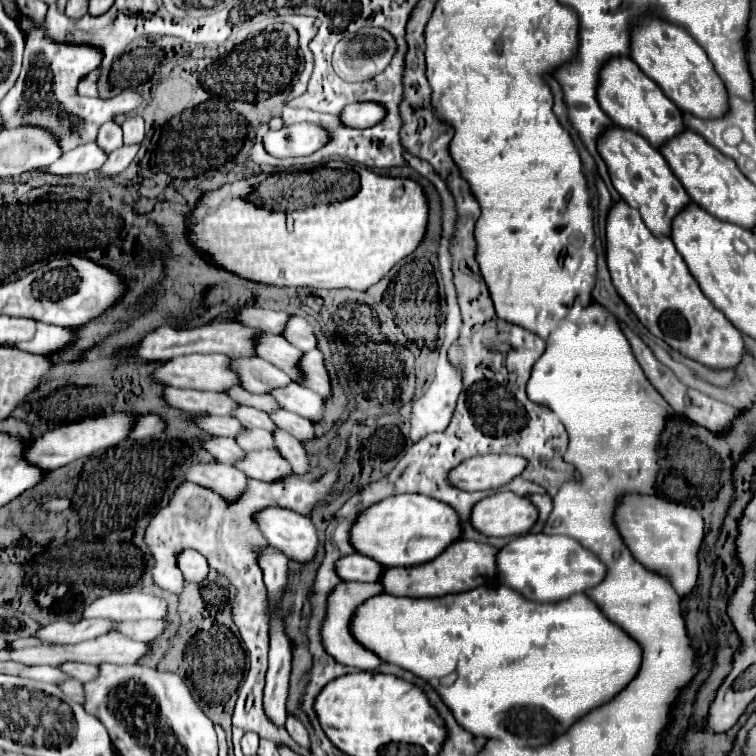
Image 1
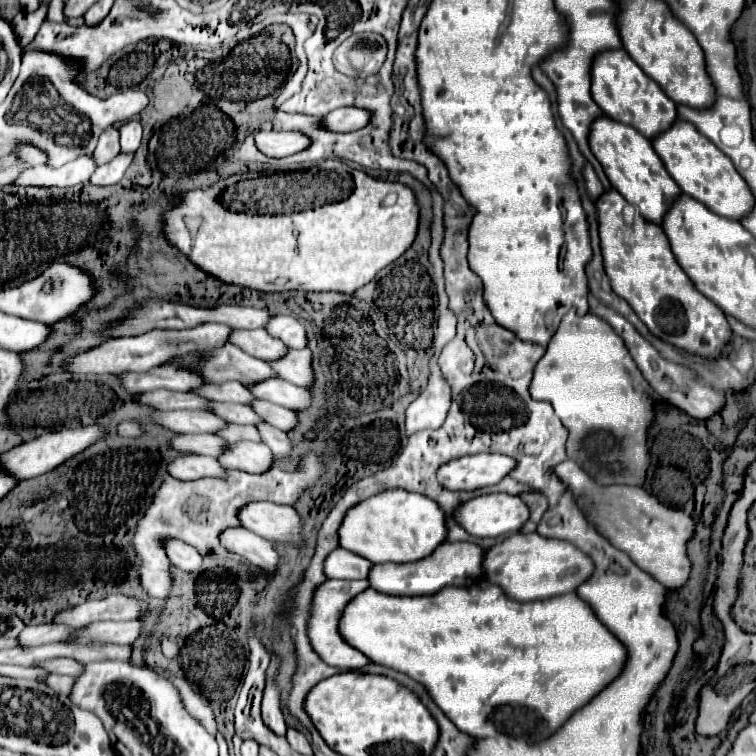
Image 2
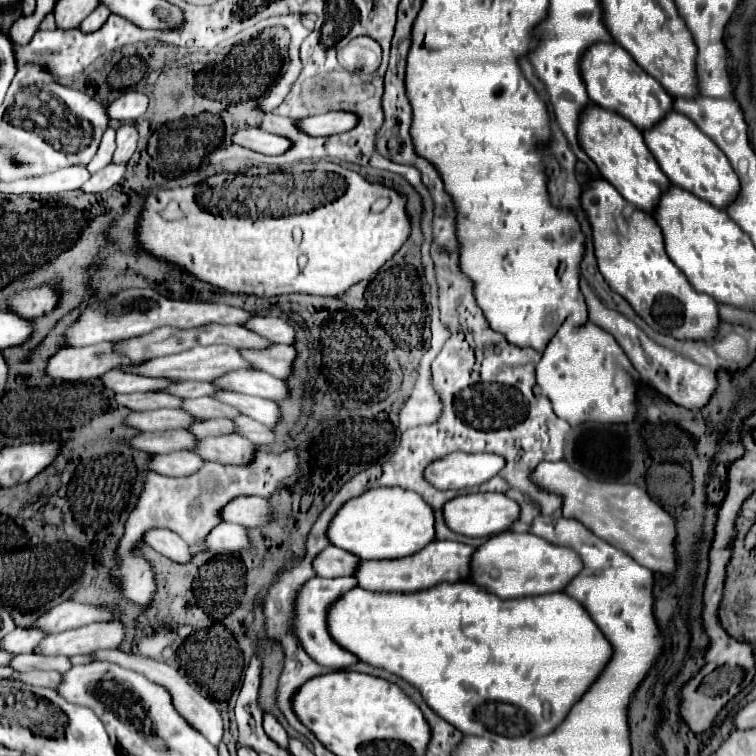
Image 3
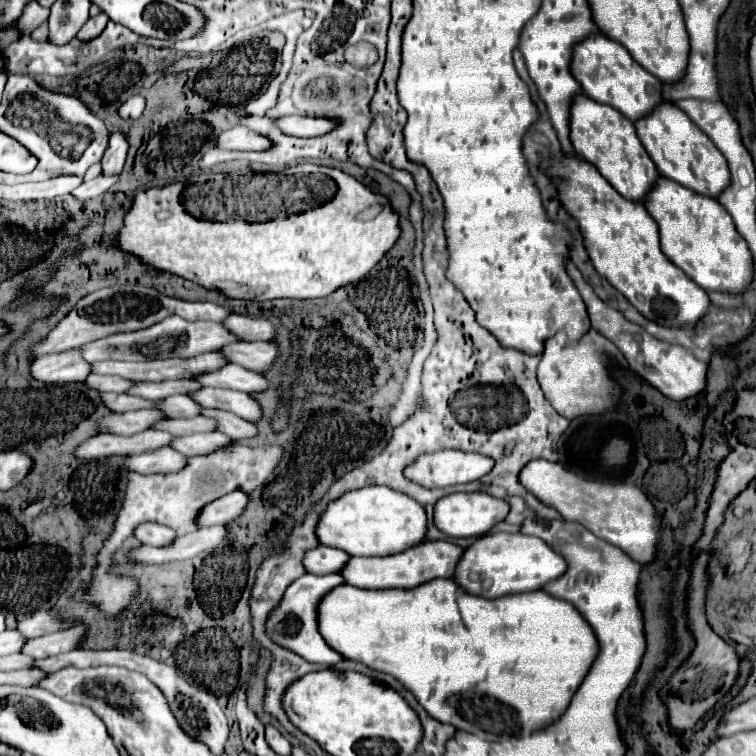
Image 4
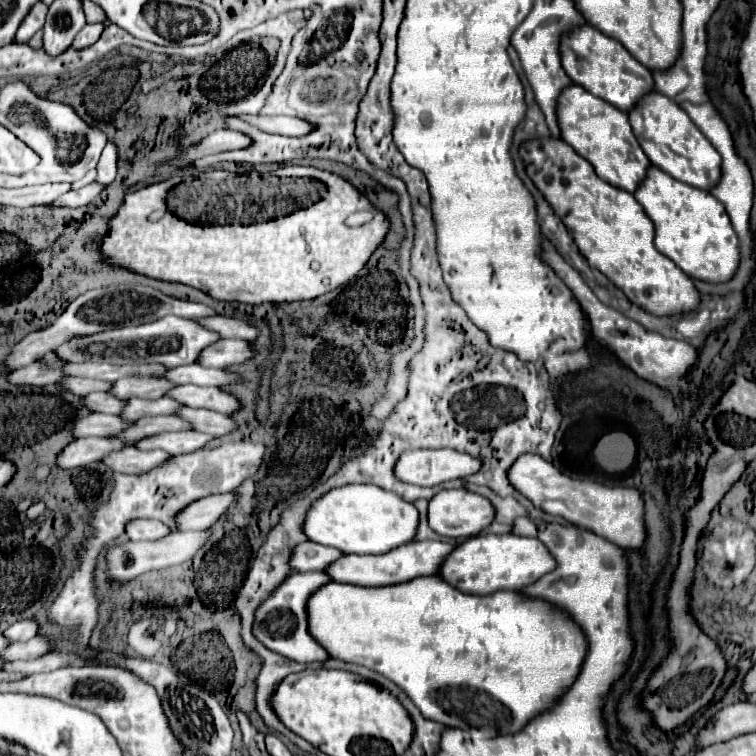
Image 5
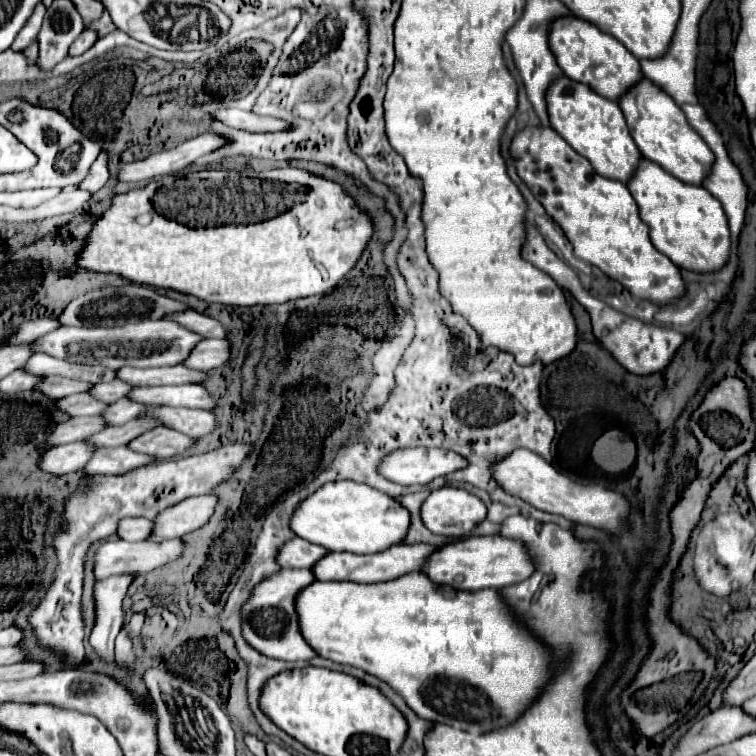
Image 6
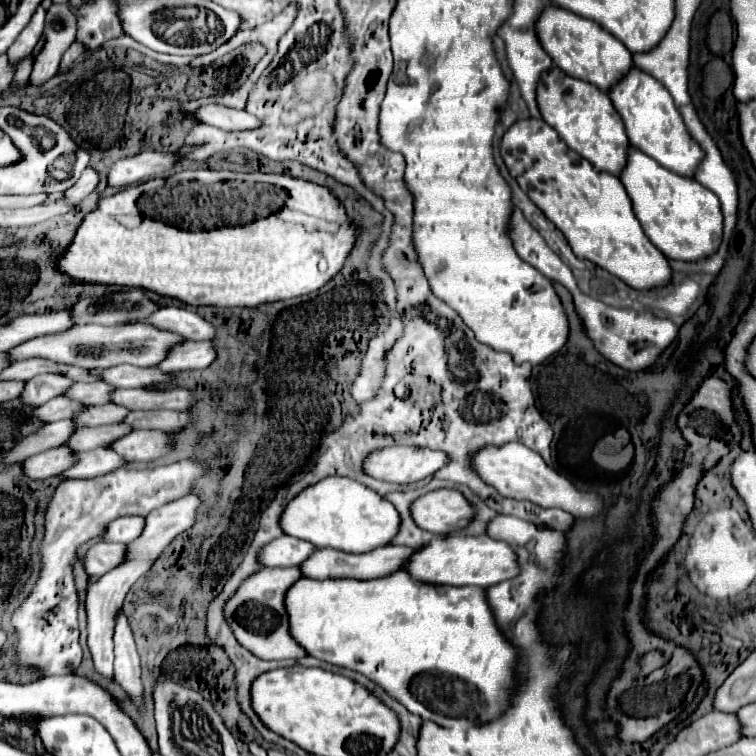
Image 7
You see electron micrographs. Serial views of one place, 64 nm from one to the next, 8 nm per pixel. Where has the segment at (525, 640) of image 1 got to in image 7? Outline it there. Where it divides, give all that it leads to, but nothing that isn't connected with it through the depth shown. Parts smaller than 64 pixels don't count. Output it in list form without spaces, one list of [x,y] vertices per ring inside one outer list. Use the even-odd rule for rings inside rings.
[[[404,570],[372,580],[300,578],[292,584],[292,588],[288,588],[284,606],[288,608],[292,638],[304,646],[308,656],[364,674],[392,698],[400,700],[400,704],[404,704],[412,714],[418,714],[424,720],[432,720],[444,728],[474,728],[498,718],[508,706],[514,684],[512,666],[516,666],[518,650],[496,626],[484,588],[424,584],[412,580]]]

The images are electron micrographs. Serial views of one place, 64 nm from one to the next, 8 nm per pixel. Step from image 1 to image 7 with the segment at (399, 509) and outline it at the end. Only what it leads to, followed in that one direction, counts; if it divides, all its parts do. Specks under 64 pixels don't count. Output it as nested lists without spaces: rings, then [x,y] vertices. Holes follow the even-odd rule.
[[[328,476],[304,488],[280,514],[280,528],[284,534],[306,540],[318,548],[336,548],[342,552],[370,552],[378,546],[386,546],[396,536],[398,526],[400,516],[388,500],[364,484],[342,476]]]

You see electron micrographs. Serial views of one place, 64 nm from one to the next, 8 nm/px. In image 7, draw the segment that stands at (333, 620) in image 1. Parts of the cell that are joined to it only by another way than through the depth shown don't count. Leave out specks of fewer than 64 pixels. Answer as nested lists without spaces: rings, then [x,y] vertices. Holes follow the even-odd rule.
[[[262,568],[256,570],[254,574],[250,574],[240,586],[238,590],[228,598],[228,602],[224,604],[224,620],[228,622],[228,626],[232,628],[234,638],[246,648],[250,650],[254,656],[262,658],[262,660],[296,660],[306,656],[304,648],[298,646],[298,642],[288,634],[288,614],[284,610],[284,594],[286,590],[300,578],[300,570],[298,568]]]

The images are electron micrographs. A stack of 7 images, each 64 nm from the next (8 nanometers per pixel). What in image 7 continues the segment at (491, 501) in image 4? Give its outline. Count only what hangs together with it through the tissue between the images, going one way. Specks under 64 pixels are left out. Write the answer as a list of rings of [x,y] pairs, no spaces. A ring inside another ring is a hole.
[[[432,490],[412,502],[410,514],[422,530],[446,536],[468,526],[474,508],[458,490]]]

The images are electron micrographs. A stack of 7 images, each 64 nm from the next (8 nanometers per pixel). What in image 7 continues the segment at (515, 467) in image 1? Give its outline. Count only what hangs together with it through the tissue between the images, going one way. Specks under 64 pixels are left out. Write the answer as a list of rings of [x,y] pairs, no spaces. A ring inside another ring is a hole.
[[[388,446],[370,452],[364,458],[362,468],[364,474],[376,480],[394,484],[412,484],[430,478],[444,464],[448,464],[448,456],[440,450],[414,448],[414,446]]]

